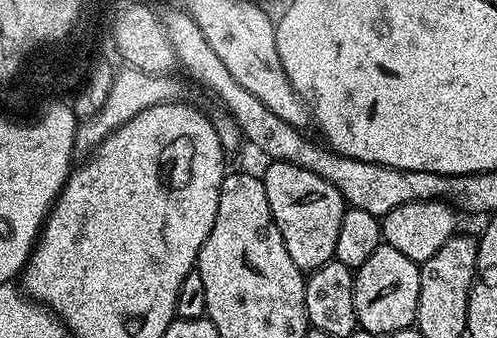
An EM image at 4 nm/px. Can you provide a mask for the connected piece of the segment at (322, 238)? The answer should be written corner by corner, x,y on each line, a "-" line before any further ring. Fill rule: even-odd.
276,161
268,165
270,167
263,172
267,205
271,205
273,220
283,237
283,245
287,245
291,261
295,261
302,273
318,271
335,257
335,241
339,241
339,225
343,221
346,201
335,185
299,165

